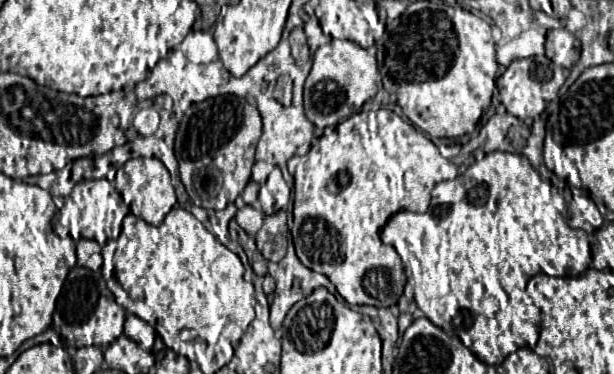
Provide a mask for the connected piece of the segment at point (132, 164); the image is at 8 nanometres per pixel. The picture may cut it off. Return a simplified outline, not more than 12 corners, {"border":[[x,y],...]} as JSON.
{"border":[[158,158],[128,160],[115,186],[130,212],[158,226],[176,206]]}

